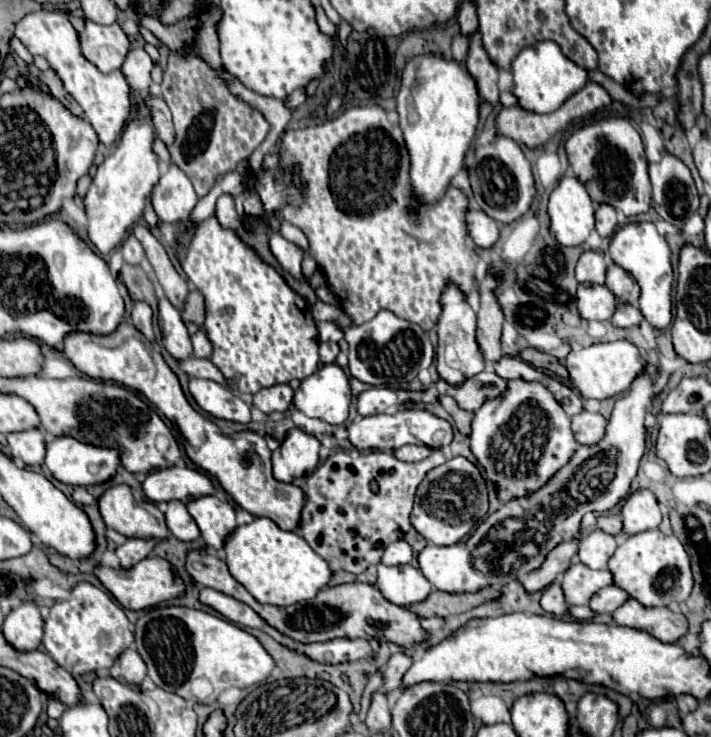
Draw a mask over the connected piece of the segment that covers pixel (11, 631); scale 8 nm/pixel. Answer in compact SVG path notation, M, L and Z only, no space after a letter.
M23 602L19 608L7 614L1 632L15 650L37 650L43 638L43 620L39 606L35 602Z

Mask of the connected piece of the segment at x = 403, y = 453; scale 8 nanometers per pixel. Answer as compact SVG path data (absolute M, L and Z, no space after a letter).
M401 446L393 454L403 462L419 462L431 454L431 448L427 448L427 446Z

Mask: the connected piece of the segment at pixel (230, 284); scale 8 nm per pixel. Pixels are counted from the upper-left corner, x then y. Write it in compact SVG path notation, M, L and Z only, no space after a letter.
M215 216L203 220L195 226L195 234L191 238L185 260L181 262L185 276L197 286L197 290L205 296L205 334L213 346L211 362L221 370L225 378L231 378L235 372L241 374L241 382L237 384L237 392L255 394L261 388L269 388L275 384L287 384L297 378L303 380L311 376L319 366L319 338L317 324L311 316L311 306L303 296L299 296L289 284L281 278L281 274L263 262L257 252L247 246L235 230L223 228Z

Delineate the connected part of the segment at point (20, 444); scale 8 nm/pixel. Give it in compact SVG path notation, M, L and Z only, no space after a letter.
M41 428L27 430L21 434L9 434L7 444L11 448L11 456L23 460L27 466L41 466L45 458L45 434Z

